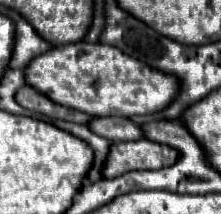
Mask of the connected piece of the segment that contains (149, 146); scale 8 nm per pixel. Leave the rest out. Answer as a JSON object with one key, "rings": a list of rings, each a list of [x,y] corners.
{"rings":[[[148,139],[142,141],[126,141],[126,143],[114,143],[110,147],[110,157],[104,169],[104,177],[120,177],[126,171],[144,171],[144,169],[164,169],[178,161],[178,151],[160,145]]]}

